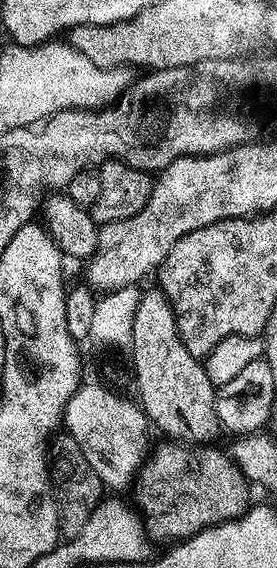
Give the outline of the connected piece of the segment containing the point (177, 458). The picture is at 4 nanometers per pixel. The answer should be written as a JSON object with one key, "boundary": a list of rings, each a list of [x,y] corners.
{"boundary":[[[162,441],[162,444],[157,444],[157,447],[150,453],[148,460],[145,462],[142,470],[136,477],[136,488],[138,487],[138,503],[141,514],[144,516],[144,522],[153,538],[158,539],[174,539],[170,541],[181,541],[190,538],[191,535],[200,533],[204,529],[213,527],[216,523],[227,523],[233,519],[239,519],[242,514],[249,511],[252,506],[252,500],[250,500],[250,490],[252,490],[252,484],[246,475],[238,467],[237,461],[235,461],[233,454],[221,451],[220,448],[214,447],[218,445],[179,445],[174,441]]]}

